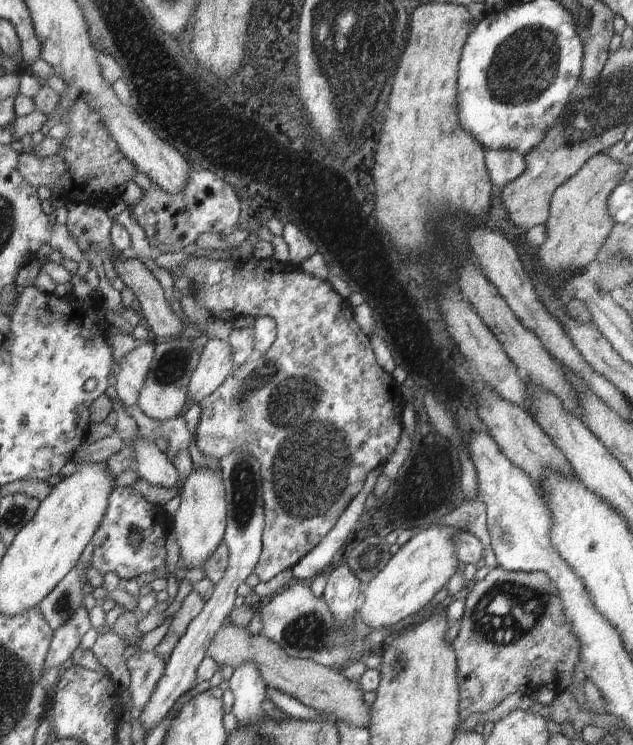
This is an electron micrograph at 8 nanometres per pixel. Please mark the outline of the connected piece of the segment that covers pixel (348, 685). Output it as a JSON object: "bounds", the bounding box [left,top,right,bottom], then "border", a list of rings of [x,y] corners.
{"bounds":[206,621,371,728],"border":[[[231,621],[224,624],[214,634],[214,639],[206,650],[206,656],[222,667],[238,668],[242,664],[256,664],[268,688],[276,688],[318,712],[332,712],[338,720],[344,720],[352,728],[370,727],[371,707],[362,699],[363,692],[357,682],[345,679],[341,670],[329,669],[309,659],[291,658],[265,635],[251,635],[247,627],[238,627]]]}

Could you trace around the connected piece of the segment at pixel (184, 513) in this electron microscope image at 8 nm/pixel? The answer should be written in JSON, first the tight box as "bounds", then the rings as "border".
{"bounds":[174,468,227,568],"border":[[[192,468],[188,480],[184,482],[180,495],[180,508],[174,516],[176,544],[180,548],[181,566],[200,568],[224,540],[227,522],[227,498],[223,478],[210,468]]]}

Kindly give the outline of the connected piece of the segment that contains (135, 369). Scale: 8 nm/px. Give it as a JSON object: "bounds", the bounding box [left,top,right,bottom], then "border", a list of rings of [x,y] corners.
{"bounds":[114,342,154,407],"border":[[[154,342],[138,346],[126,354],[126,358],[120,362],[119,366],[116,366],[114,388],[125,407],[137,405],[138,396],[144,387],[144,380],[146,380],[154,352]]]}

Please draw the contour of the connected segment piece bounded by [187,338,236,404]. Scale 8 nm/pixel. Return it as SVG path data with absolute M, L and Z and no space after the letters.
M209 339L202 353L196 370L188 382L188 398L196 403L212 395L226 378L235 370L232 352L225 340Z

